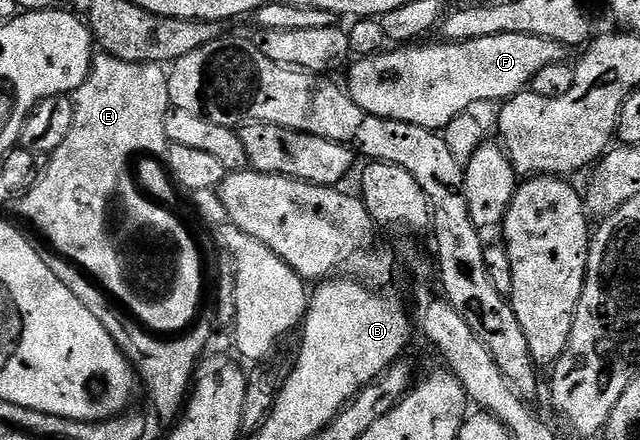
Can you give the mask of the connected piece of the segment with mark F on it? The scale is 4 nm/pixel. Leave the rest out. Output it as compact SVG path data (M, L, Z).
M497 34L463 44L438 42L412 42L406 46L395 46L390 50L376 52L374 56L356 59L355 65L347 72L345 87L351 93L353 102L369 114L386 120L409 122L413 126L425 126L432 130L446 128L449 121L464 115L474 104L482 100L506 102L524 91L540 70L550 64L561 64L568 59L568 49L555 40L533 34Z

